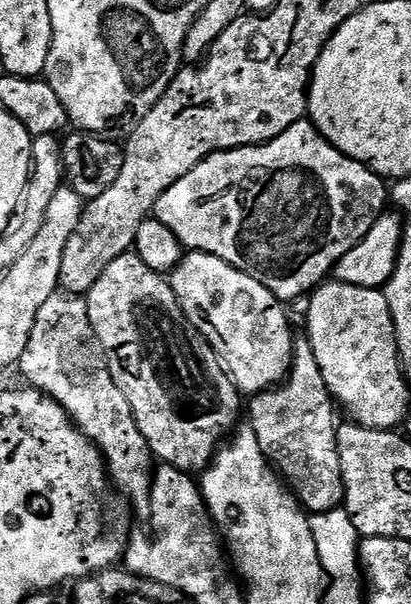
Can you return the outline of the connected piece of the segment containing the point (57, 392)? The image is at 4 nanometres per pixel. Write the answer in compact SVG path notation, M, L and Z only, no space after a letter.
M57 291L48 301L44 301L43 308L37 313L36 323L29 335L28 346L24 349L18 369L28 379L29 386L43 391L61 404L70 413L75 426L96 444L106 462L109 480L113 486L115 483L121 497L130 504L135 519L142 525L148 525L152 519L153 478L151 469L154 454L139 426L136 425L135 414L132 413L128 397L124 395L123 390L119 389L115 378L112 377L104 345L100 344L96 331L92 329L85 298Z

